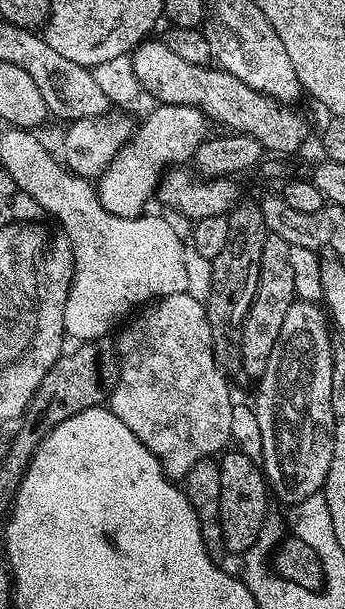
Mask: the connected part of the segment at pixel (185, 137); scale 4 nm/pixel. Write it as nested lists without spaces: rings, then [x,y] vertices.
[[[160,103],[147,116],[147,121],[135,132],[135,137],[128,139],[123,147],[115,152],[115,180],[100,179],[97,184],[99,201],[103,208],[114,216],[138,216],[144,211],[143,203],[152,199],[156,189],[161,164],[170,158],[171,152],[184,152],[187,158],[194,157],[204,143],[203,135],[207,132],[208,117],[200,108],[189,104]]]

